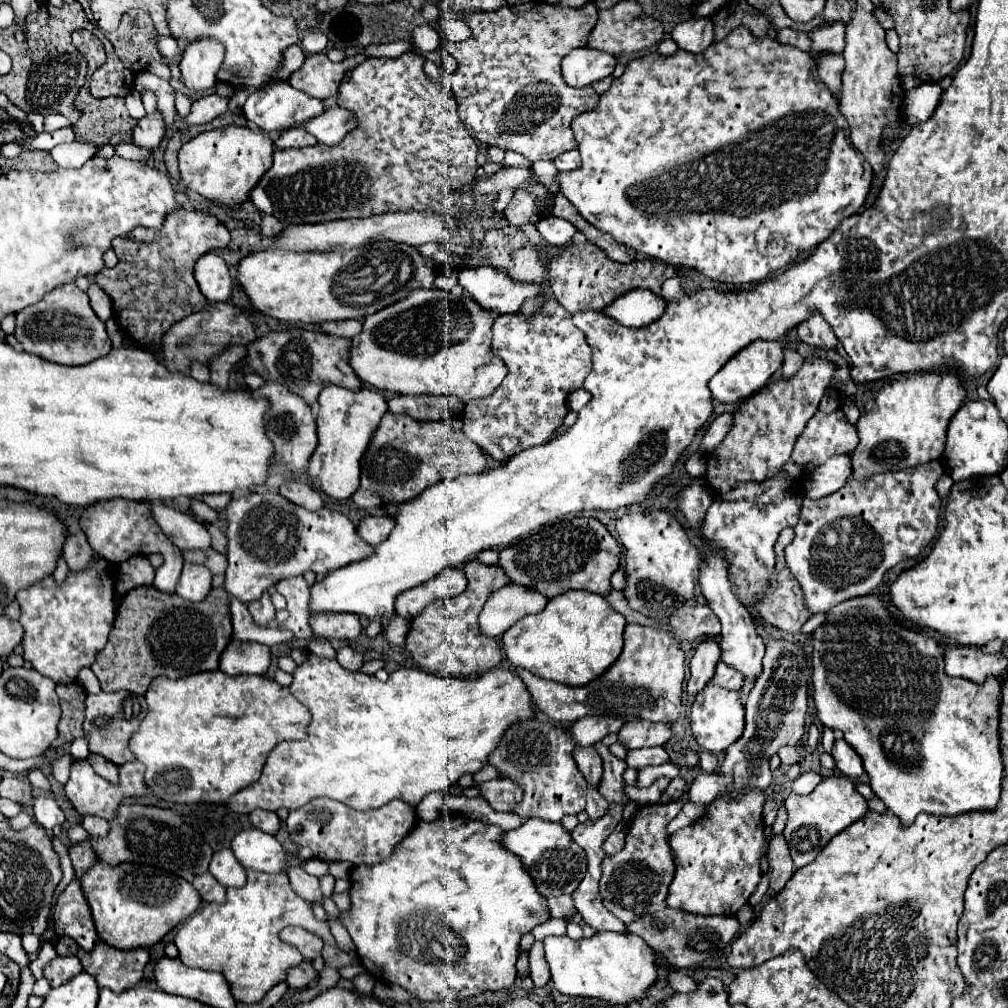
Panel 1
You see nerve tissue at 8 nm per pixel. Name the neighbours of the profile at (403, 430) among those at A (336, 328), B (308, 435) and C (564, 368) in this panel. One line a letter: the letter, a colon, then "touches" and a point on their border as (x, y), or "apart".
A: apart
B: apart
C: touches (472, 441)

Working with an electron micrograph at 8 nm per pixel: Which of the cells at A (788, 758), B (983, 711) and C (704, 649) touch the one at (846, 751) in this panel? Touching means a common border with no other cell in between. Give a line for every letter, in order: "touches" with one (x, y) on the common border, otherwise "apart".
A: apart
B: touches (857, 753)
C: apart

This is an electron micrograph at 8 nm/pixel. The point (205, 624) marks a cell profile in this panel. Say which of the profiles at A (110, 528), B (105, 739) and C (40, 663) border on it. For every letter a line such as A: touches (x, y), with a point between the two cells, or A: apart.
A: touches (162, 591)
B: touches (123, 689)
C: touches (108, 637)

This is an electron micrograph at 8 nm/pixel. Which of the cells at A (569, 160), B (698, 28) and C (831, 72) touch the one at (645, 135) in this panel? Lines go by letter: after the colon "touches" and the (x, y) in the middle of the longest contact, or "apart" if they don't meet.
A: touches (576, 167)
B: touches (695, 52)
C: touches (821, 80)

